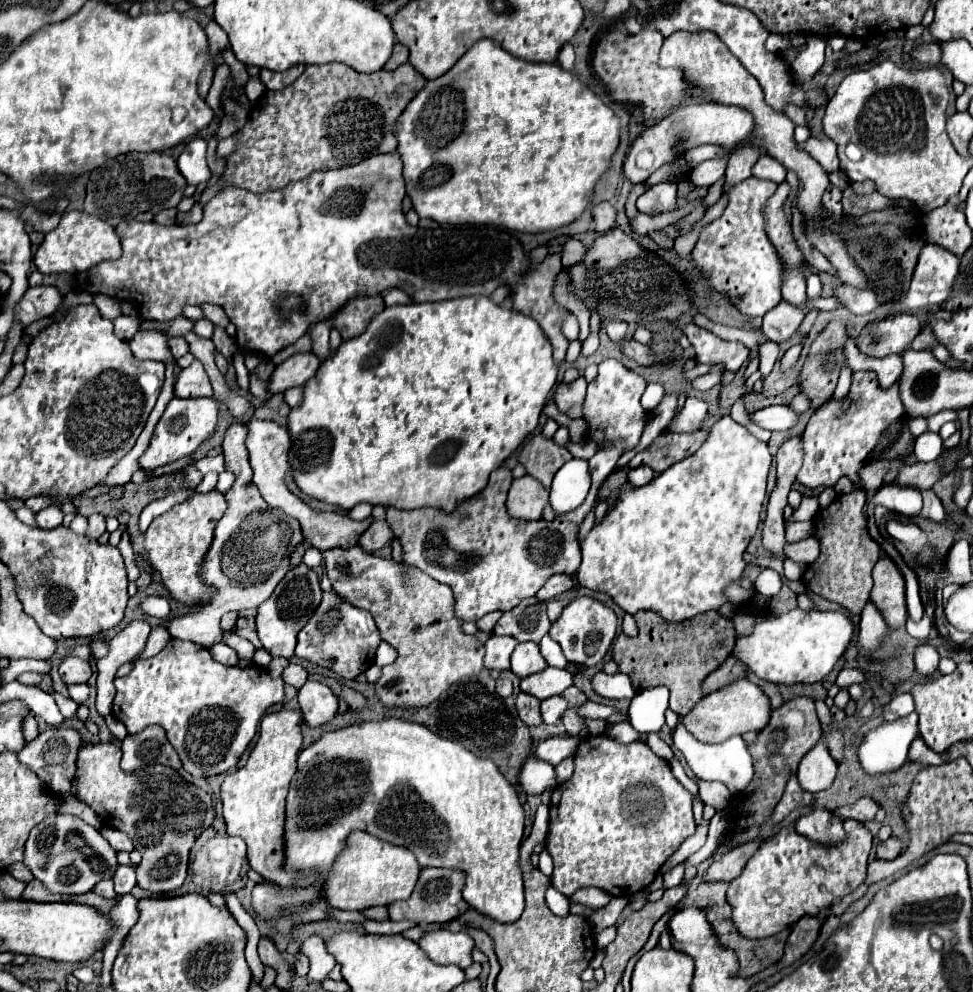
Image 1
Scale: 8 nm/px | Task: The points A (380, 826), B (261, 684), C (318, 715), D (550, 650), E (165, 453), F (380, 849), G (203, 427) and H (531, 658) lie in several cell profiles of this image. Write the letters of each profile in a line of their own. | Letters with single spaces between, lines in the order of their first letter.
A
B
C
D
E G
F
H

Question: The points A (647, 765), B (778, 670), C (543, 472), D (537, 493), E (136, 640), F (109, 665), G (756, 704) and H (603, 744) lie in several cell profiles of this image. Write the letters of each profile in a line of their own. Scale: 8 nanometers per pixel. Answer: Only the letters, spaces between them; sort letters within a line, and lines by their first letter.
A H
B
C
D
E F
G

